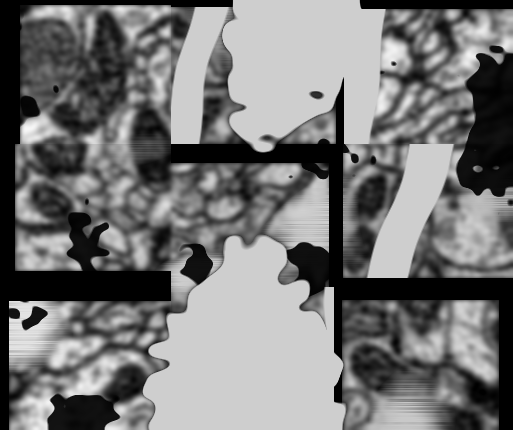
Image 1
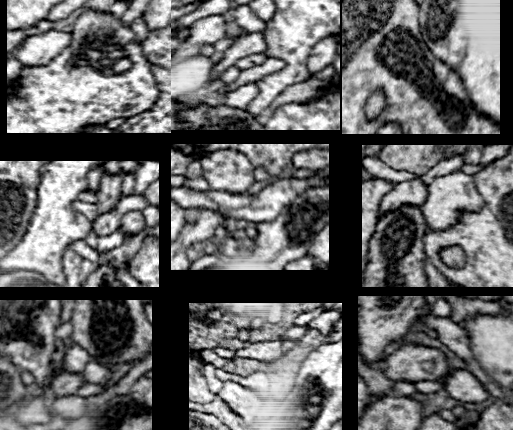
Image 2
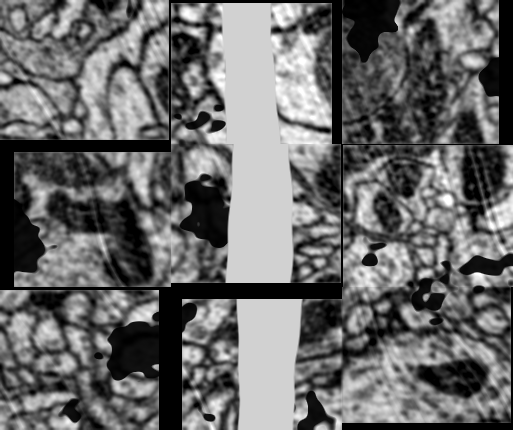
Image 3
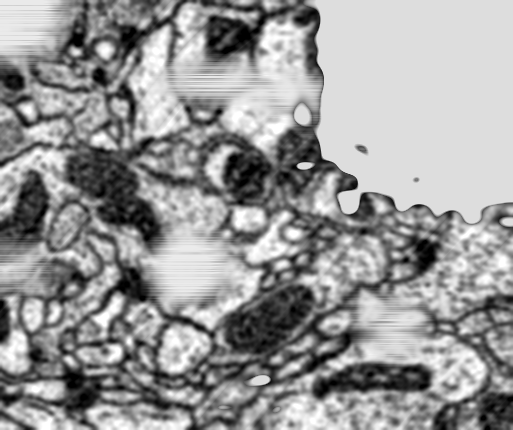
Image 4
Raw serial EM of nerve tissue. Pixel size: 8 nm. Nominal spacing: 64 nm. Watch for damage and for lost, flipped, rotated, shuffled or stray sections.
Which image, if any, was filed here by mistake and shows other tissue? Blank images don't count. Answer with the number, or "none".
none

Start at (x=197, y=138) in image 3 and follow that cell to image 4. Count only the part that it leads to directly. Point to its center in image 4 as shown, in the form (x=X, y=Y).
(x=199, y=136)

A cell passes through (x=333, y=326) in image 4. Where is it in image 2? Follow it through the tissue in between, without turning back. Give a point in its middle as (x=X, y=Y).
(x=323, y=54)

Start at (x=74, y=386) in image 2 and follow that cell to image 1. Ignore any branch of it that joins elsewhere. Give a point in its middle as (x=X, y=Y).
(x=126, y=222)

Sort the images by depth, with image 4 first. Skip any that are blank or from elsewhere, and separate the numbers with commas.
4, 3, 1, 2

